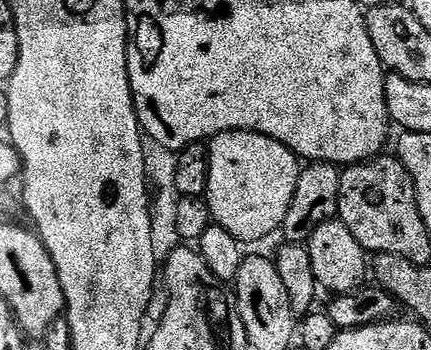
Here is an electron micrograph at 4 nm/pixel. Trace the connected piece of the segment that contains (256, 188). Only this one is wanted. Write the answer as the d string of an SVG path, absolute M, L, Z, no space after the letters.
M237 130L235 132L217 132L207 145L207 150L208 191L206 193L206 199L210 206L210 210L212 211L213 221L217 224L221 224L226 230L230 230L230 234L234 234L234 238L241 242L247 242L247 240L264 240L271 234L271 232L279 233L284 227L284 219L288 213L289 206L292 205L294 190L298 186L298 178L300 177L300 170L302 167L301 161L298 157L293 154L285 144L278 142L272 136L263 136L261 132L245 132L243 130Z

